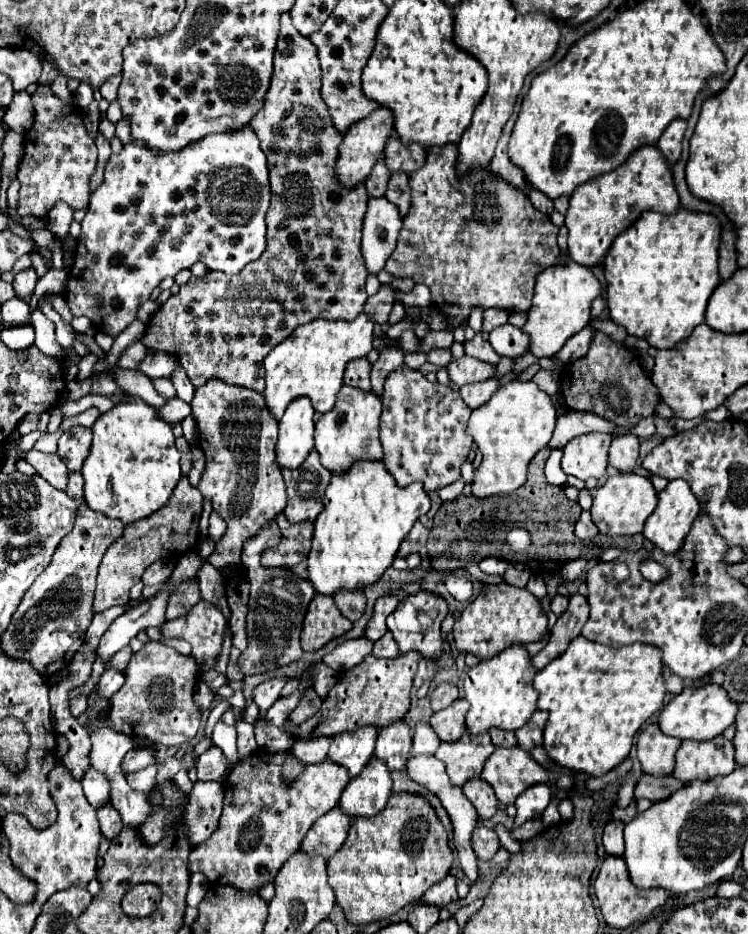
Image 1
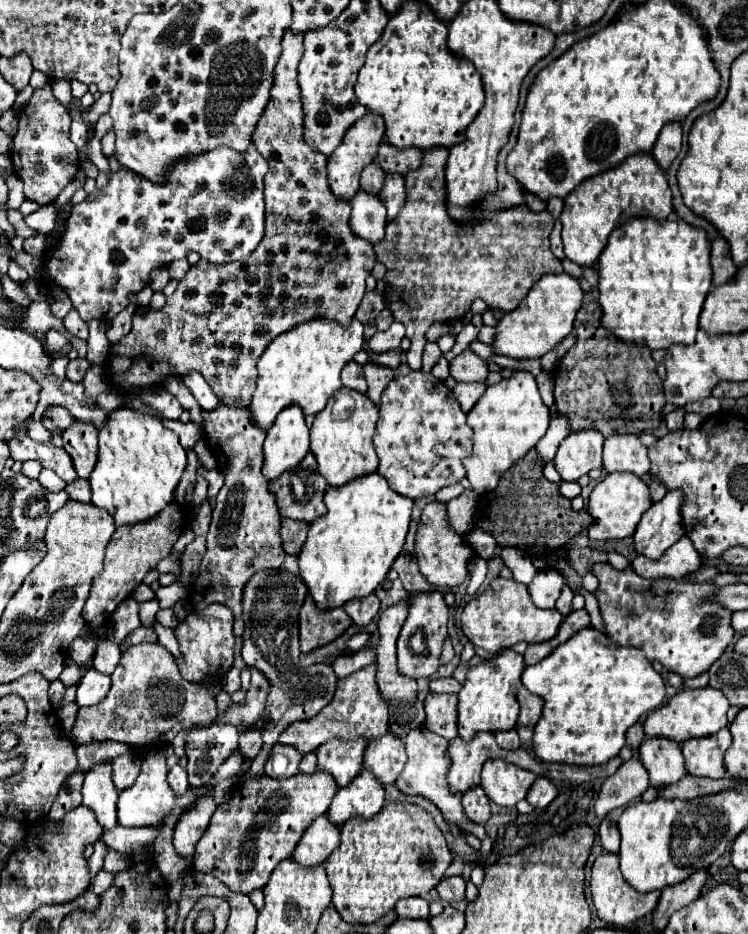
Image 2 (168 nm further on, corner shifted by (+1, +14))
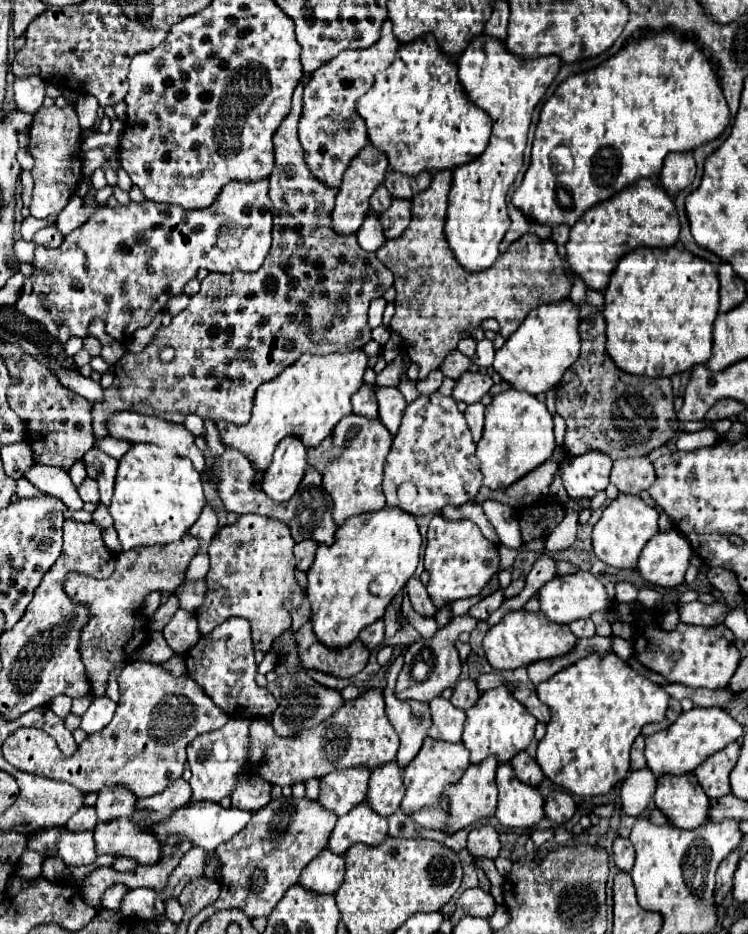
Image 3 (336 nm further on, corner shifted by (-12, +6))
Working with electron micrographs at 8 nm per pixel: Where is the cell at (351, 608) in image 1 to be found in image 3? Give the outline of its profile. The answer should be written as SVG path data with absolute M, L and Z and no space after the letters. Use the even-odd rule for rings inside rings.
M376 621L368 629L364 629L358 639L364 641L364 647L370 649L370 651L376 649L376 647L380 647L382 641L384 641L384 621Z

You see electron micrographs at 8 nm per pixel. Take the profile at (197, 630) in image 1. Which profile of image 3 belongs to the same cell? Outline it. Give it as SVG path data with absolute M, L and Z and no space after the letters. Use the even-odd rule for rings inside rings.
M232 617L218 625L212 633L206 637L200 637L200 641L186 653L186 667L188 677L194 679L206 695L216 701L220 709L224 709L230 717L244 717L244 719L256 719L256 715L272 717L278 701L268 689L262 689L256 685L256 663L254 663L254 647L250 637L250 625L246 619Z

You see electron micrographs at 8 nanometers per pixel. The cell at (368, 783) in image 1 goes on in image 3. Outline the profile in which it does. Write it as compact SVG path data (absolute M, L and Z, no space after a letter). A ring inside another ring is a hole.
M360 803L356 809L336 821L336 827L328 841L328 849L336 855L344 855L346 849L354 843L380 845L386 839L386 831L386 819L374 813L368 803Z

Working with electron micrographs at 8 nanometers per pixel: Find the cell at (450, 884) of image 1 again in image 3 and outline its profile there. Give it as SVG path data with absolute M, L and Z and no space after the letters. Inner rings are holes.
M480 887L466 889L460 899L456 901L456 917L466 917L466 915L476 915L476 917L490 917L496 911L494 897Z

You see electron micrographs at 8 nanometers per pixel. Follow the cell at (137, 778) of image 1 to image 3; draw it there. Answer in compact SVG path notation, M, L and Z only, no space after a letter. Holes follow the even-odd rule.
M104 787L98 793L98 801L96 801L98 823L130 817L134 811L134 803L136 803L136 797L124 787Z

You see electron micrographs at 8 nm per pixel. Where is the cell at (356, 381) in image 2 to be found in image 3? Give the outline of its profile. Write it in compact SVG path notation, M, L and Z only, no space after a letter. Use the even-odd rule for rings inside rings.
M370 385L360 387L360 391L352 397L352 413L368 417L368 419L378 417L378 403L376 403L374 387L370 387Z

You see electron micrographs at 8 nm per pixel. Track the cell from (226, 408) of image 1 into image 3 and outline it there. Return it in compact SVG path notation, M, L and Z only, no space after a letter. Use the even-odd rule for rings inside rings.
M240 515L234 525L226 525L212 539L208 555L210 555L210 571L206 575L210 591L206 595L204 605L196 611L198 631L208 635L216 625L224 623L230 617L244 617L251 625L254 649L270 651L272 641L284 633L284 629L292 629L292 615L288 605L302 605L302 589L294 579L294 541L290 537L290 529L268 517L260 515Z

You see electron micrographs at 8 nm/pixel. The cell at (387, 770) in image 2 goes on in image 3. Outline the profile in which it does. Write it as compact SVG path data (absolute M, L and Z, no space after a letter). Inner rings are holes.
M390 761L388 765L382 765L380 769L374 769L368 783L368 795L366 803L382 817L390 817L404 797L404 783L402 783L402 769L396 765L396 761Z

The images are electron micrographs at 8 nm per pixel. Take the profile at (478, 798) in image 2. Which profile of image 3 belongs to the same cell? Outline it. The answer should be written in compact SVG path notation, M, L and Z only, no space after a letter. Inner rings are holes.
M482 825L480 829L470 831L466 851L470 853L472 859L482 859L482 857L496 859L498 851L500 851L500 839L498 839L498 833L494 831L494 827Z

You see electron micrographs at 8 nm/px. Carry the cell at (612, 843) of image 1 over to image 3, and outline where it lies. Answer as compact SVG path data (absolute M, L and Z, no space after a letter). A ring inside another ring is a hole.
M618 837L614 841L614 861L616 861L616 867L620 871L630 871L632 865L634 865L634 847L630 843L630 839L624 839L624 837Z

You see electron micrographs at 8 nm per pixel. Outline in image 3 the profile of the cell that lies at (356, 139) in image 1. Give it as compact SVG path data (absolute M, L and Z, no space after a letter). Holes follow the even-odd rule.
M366 145L348 165L340 191L336 195L336 207L332 211L332 229L338 235L350 235L356 233L364 221L364 217L368 215L368 199L370 195L376 191L376 187L384 181L384 175L388 171L388 159L384 157L384 153L380 153L378 149L374 149L372 145Z

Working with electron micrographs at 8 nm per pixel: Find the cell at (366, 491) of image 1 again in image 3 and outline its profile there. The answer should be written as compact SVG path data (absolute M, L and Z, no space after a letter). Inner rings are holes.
M380 509L376 513L364 513L350 517L338 531L334 545L320 545L316 551L316 559L308 569L308 585L306 595L310 599L312 609L312 631L316 639L328 649L344 649L358 639L358 633L372 625L374 621L384 617L386 607L396 597L396 593L406 585L406 581L414 575L418 559L420 559L422 537L418 525L412 515L402 509Z

